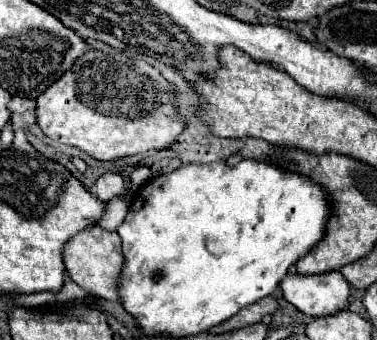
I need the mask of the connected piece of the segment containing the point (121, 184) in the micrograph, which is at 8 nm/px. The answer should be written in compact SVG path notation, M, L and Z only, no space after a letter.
M105 172L103 176L99 176L95 184L95 194L103 202L109 202L113 196L125 194L125 190L127 190L127 182L117 172Z

